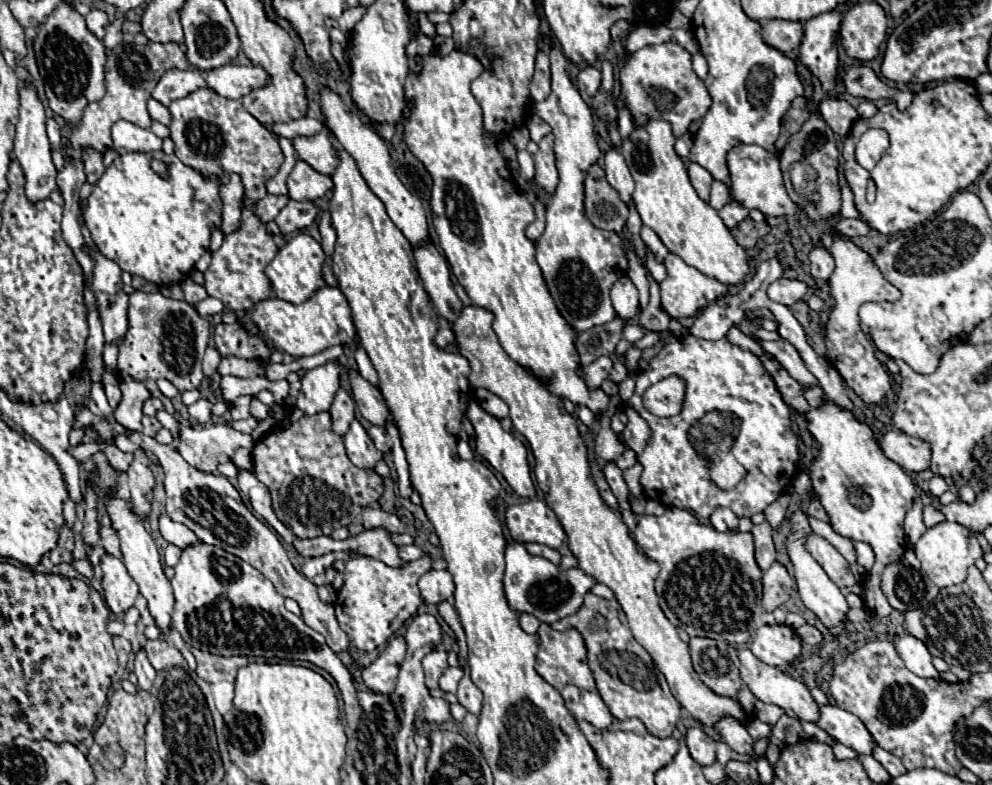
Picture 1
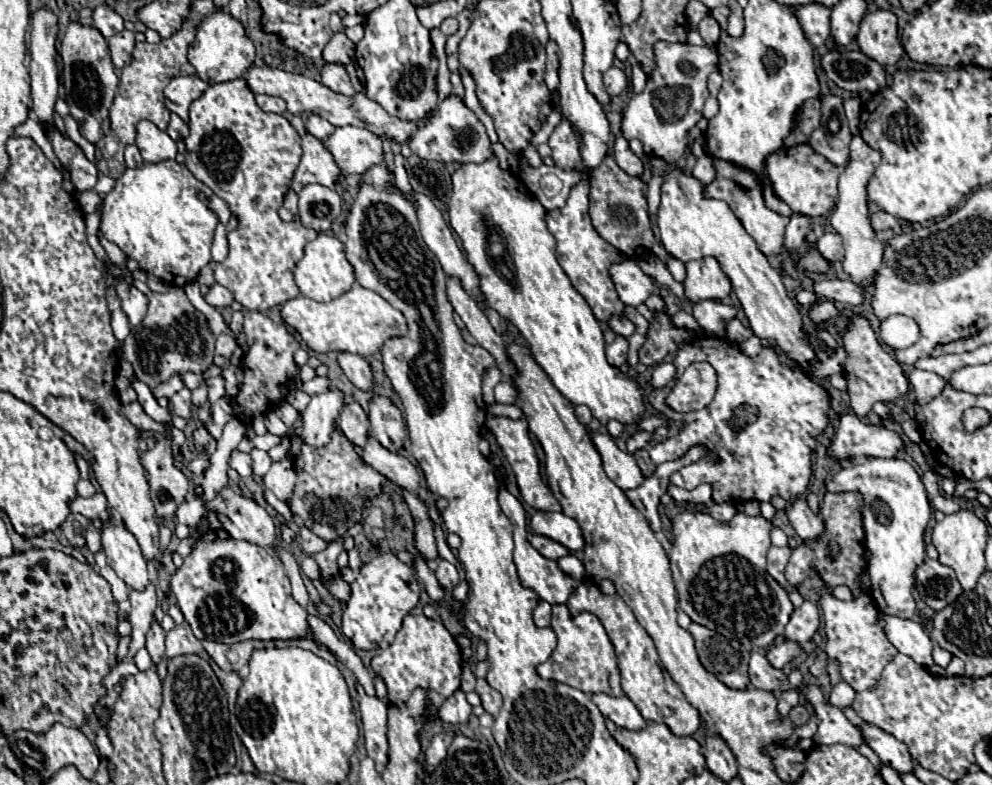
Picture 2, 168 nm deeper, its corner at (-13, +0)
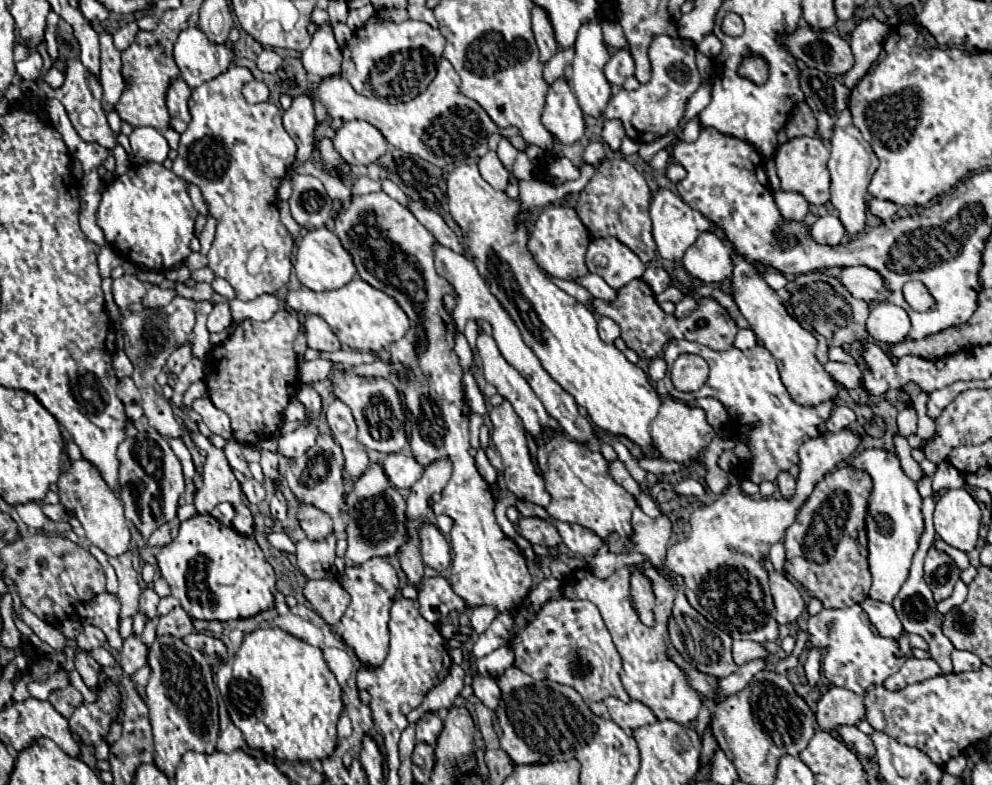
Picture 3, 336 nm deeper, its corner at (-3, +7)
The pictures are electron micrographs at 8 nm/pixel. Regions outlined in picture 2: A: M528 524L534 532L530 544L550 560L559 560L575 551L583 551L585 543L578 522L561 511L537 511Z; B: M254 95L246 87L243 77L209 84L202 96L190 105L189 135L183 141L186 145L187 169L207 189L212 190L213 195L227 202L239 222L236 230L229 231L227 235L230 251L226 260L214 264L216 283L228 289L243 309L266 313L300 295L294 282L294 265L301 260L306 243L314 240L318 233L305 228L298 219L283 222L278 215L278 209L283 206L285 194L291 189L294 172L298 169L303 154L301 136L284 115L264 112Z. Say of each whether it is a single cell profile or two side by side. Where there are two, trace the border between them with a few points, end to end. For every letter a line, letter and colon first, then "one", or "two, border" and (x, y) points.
A: two, border (534, 533), (545, 535), (561, 543), (571, 552)
B: one

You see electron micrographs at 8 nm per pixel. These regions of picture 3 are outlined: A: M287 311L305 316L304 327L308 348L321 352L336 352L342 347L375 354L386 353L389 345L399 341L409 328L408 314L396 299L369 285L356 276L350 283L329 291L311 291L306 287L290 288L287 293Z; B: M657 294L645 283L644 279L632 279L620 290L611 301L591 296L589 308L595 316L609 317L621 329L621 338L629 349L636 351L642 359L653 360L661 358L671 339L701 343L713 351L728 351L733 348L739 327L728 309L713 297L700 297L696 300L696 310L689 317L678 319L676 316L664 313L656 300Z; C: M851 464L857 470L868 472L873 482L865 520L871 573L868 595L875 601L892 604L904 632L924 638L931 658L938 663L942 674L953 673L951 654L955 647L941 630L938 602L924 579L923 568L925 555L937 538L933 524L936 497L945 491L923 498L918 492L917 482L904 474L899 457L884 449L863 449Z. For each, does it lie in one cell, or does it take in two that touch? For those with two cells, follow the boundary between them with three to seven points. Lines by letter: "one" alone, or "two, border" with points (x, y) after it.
A: two, border (305, 316), (309, 313), (317, 314), (332, 329), (342, 346)
B: one
C: two, border (923, 498), (921, 512), (924, 528), (908, 567), (908, 575), (891, 600), (892, 603)

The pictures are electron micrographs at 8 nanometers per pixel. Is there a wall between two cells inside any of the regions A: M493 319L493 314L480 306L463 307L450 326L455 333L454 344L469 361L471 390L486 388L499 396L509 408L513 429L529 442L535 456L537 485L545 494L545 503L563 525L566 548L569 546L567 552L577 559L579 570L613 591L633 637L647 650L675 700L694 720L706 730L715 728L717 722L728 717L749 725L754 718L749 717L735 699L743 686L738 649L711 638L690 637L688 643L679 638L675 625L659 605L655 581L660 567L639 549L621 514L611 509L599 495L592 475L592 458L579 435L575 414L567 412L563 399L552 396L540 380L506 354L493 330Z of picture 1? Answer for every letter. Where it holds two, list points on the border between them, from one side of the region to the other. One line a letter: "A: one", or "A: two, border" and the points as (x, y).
A: two, border (688, 643), (691, 664), (697, 676), (716, 693), (734, 698)

